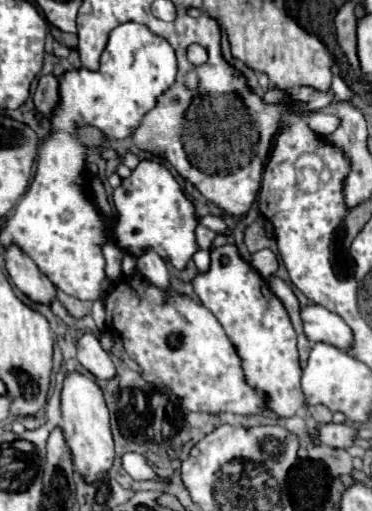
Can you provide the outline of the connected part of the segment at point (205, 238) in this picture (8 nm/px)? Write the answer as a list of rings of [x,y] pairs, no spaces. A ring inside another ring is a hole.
[[[197,226],[195,238],[197,238],[197,244],[199,244],[203,250],[209,250],[209,248],[211,248],[211,240],[215,238],[215,234],[213,234],[213,230],[209,230],[209,228],[205,228],[205,226]]]

